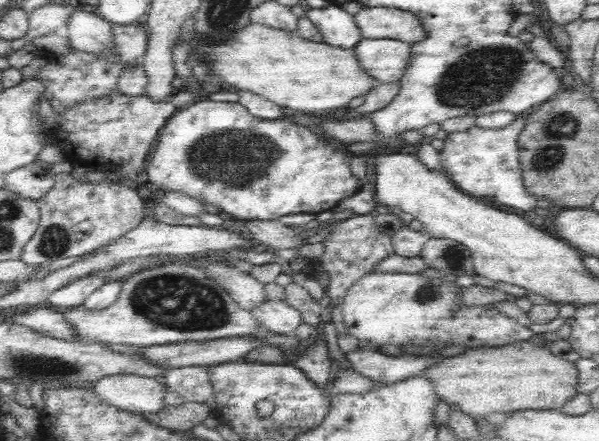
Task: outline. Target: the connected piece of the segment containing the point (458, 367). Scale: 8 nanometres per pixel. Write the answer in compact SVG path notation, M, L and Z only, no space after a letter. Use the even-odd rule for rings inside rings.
M531 341L497 348L468 349L434 364L423 375L431 379L436 398L442 398L448 406L455 404L475 420L493 412L561 411L563 405L580 392L579 371L575 363L553 355L548 346Z

